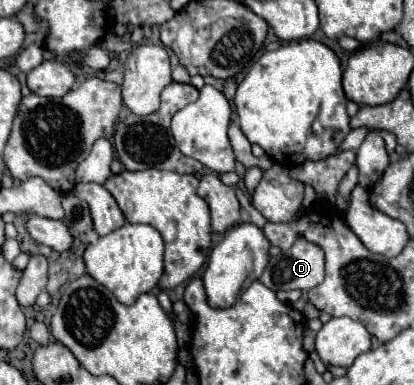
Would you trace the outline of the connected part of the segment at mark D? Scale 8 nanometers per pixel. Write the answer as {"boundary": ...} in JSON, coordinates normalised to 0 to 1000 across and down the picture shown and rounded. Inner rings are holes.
{"boundary":[[[713,626],[693,652],[650,647],[650,683],[630,714],[630,735],[659,756],[746,756],[780,730],[785,668],[771,636]],[[664,688],[664,694],[659,694]]]}

